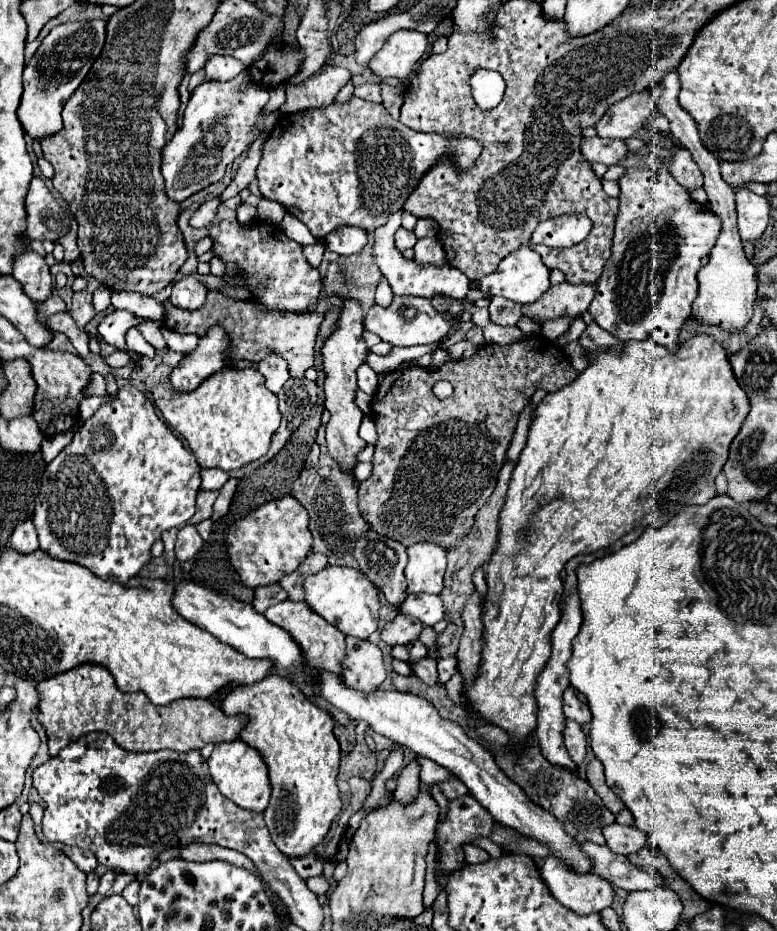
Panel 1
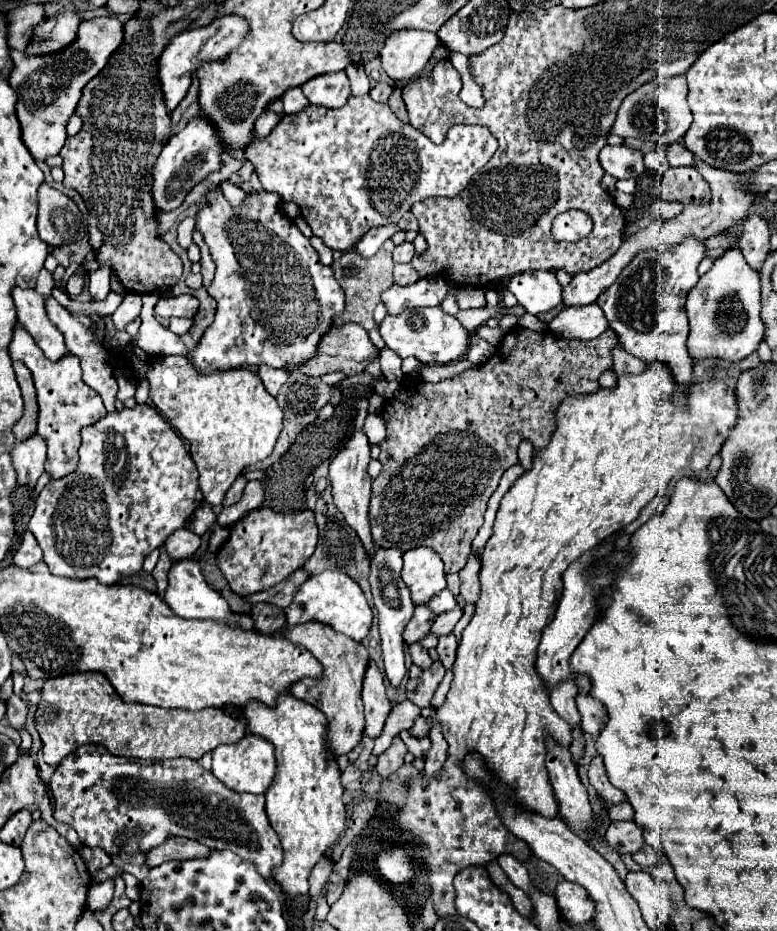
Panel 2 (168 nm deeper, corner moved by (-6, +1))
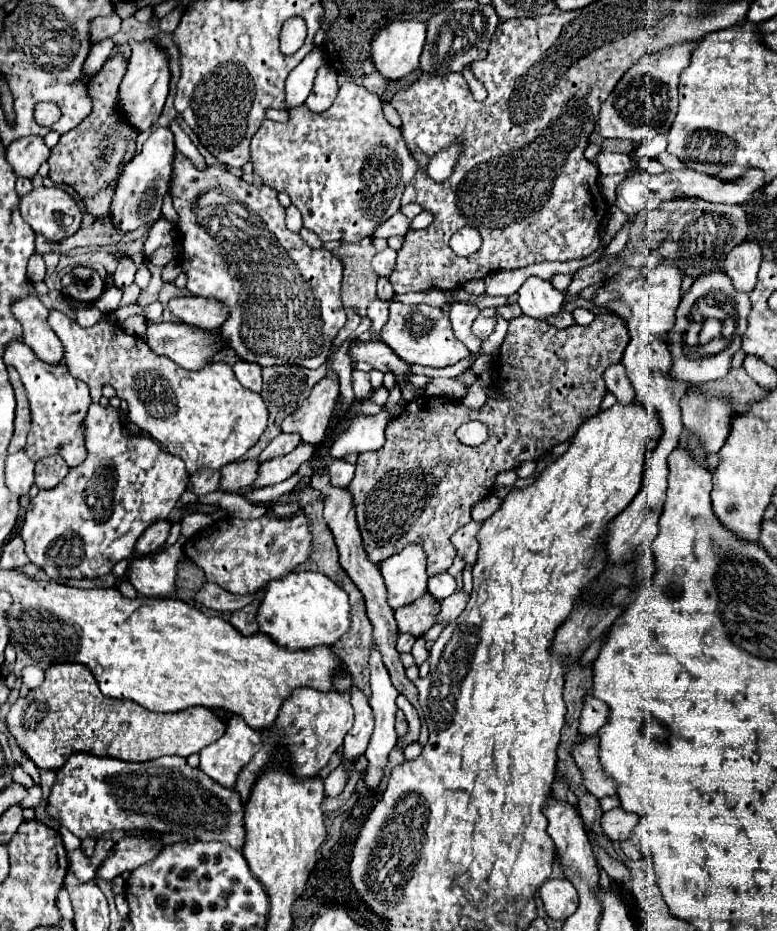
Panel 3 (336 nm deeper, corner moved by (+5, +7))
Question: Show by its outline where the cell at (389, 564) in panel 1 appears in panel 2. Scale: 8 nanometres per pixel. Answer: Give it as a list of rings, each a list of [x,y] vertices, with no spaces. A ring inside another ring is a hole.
[[[376,551],[374,559],[370,563],[370,585],[372,585],[372,597],[374,605],[378,609],[378,629],[380,629],[380,645],[382,645],[382,667],[392,687],[398,687],[406,675],[404,665],[404,639],[402,631],[412,617],[414,603],[410,603],[408,587],[404,587],[404,581],[400,581],[402,571],[402,553],[400,551]]]

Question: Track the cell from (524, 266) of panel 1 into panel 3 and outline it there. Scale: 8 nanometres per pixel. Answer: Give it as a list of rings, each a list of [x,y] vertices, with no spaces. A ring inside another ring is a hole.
[[[533,275],[519,287],[519,307],[525,315],[543,319],[561,311],[565,293],[557,291],[549,281]]]

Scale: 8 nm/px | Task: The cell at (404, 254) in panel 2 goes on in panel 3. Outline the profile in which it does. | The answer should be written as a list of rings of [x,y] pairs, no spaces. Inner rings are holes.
[[[387,247],[385,251],[379,251],[375,257],[373,257],[373,269],[377,275],[391,275],[393,267],[395,267],[395,257],[397,257],[397,251]]]

